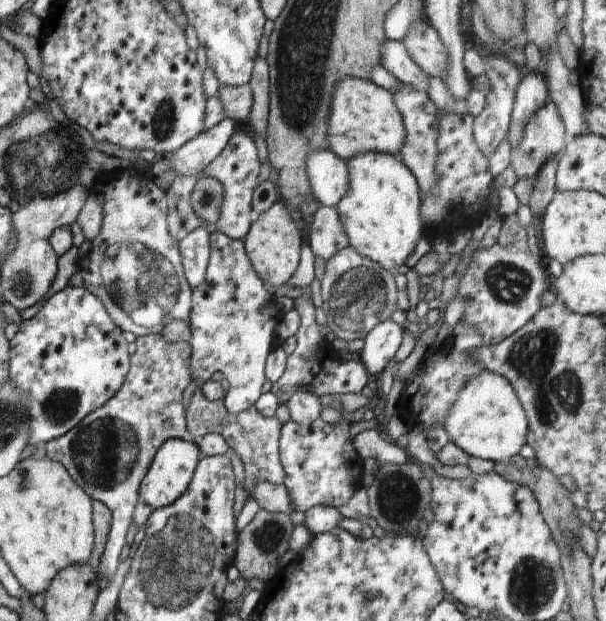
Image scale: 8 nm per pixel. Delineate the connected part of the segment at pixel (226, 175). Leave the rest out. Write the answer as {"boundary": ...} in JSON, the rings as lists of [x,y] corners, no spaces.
{"boundary":[[[237,129],[223,151],[204,169],[207,176],[214,177],[224,187],[224,200],[220,207],[220,216],[215,222],[217,232],[234,240],[245,239],[255,217],[251,208],[251,198],[257,187],[260,165],[254,138],[247,137],[240,129]]]}

